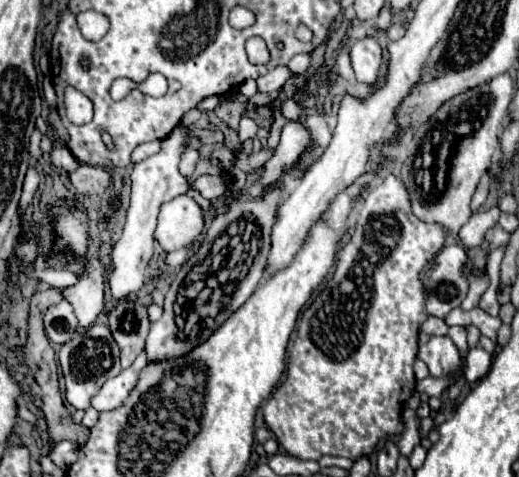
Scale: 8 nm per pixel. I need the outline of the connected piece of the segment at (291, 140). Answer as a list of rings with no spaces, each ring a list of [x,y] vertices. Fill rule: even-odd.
[[[287,121],[287,125],[281,131],[281,141],[275,149],[275,155],[265,163],[261,179],[249,189],[251,197],[261,195],[261,191],[265,191],[265,187],[277,183],[279,173],[289,171],[299,161],[299,155],[309,147],[309,143],[311,143],[311,139],[309,139],[307,129],[301,123]]]

